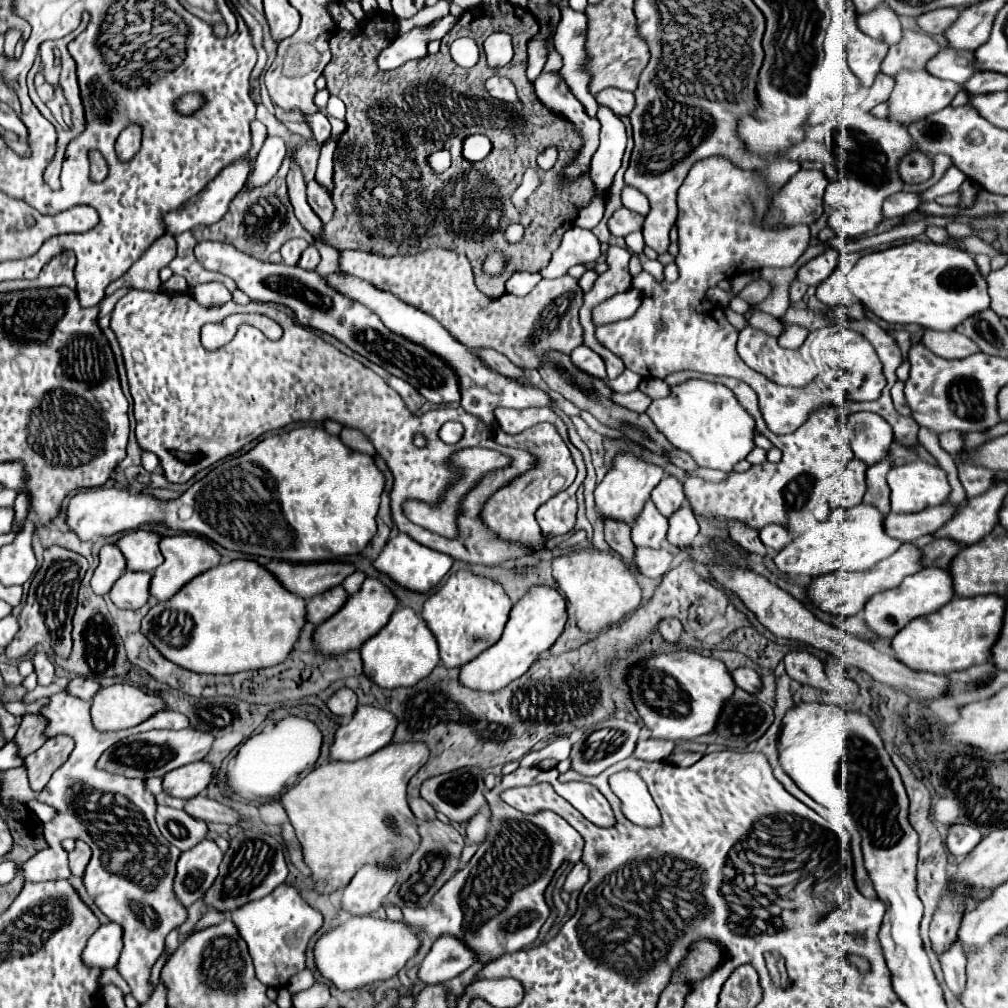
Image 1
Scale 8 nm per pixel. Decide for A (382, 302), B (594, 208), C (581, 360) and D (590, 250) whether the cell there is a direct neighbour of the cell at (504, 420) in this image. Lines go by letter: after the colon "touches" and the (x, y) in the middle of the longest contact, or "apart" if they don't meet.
A: touches (516, 409)
B: apart
C: apart
D: apart

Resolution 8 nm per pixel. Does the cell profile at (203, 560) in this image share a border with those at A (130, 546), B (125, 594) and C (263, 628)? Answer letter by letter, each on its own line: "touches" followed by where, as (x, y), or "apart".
A: touches (161, 554)
B: touches (149, 585)
C: touches (186, 583)

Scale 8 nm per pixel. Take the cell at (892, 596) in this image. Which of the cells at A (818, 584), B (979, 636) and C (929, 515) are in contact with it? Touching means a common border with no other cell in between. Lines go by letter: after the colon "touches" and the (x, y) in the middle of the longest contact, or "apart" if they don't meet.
A: touches (890, 589)
B: touches (922, 615)
C: apart

